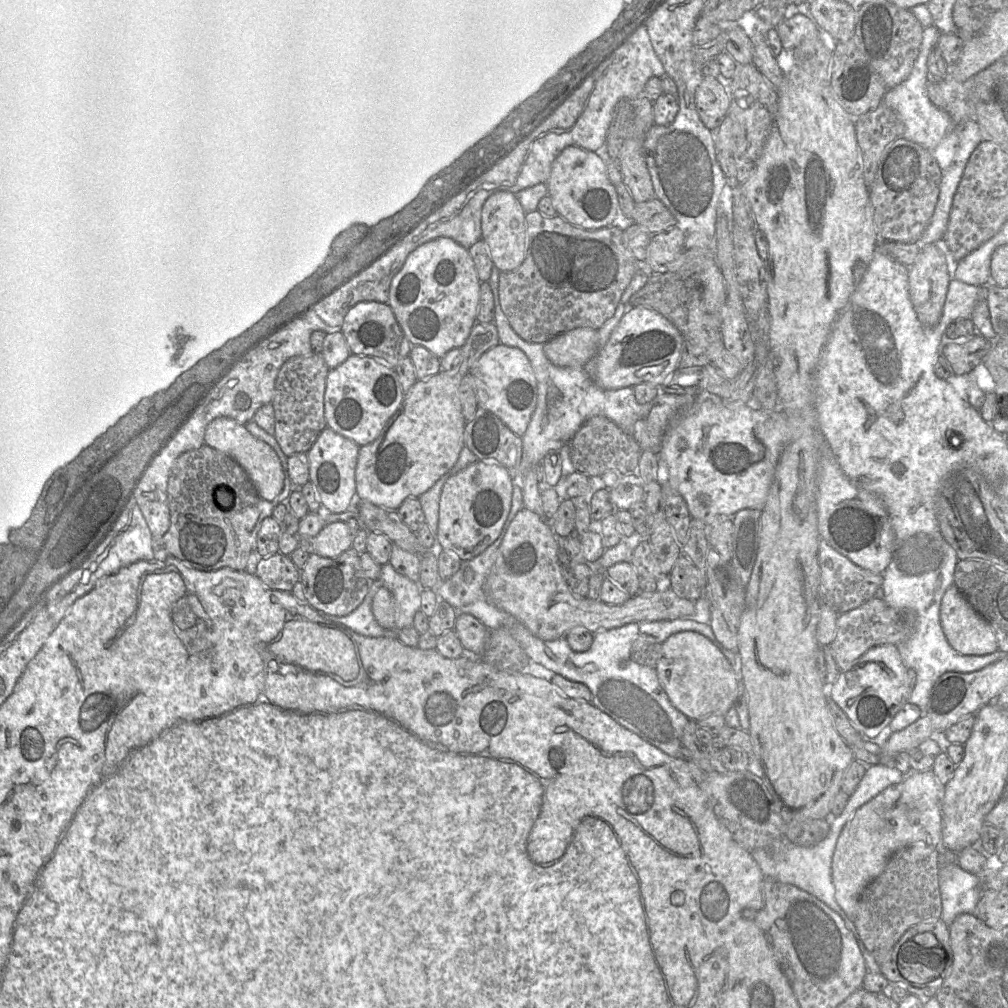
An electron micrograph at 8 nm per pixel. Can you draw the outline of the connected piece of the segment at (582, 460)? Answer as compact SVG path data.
M604 416L588 419L572 437L569 450L574 469L587 477L601 476L607 471L638 476L637 465L641 448L630 435Z

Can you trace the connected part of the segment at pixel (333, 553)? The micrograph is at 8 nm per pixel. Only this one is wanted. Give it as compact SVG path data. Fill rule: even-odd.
M327 522L314 537L315 553L326 558L337 557L351 548L353 538L346 522Z

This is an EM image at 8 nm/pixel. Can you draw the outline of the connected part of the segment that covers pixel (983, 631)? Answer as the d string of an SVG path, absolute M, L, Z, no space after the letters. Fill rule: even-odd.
M952 584L940 606L940 623L950 646L962 655L987 655L998 650L992 627Z

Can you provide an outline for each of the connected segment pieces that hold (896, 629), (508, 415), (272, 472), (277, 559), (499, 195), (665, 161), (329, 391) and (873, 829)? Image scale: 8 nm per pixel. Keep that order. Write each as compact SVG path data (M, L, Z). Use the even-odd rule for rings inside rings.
M874 597L863 605L839 614L836 635L829 645L840 671L848 669L871 648L884 644L900 645L912 634L916 622L915 613L906 608L890 606L883 598Z
M499 343L479 357L469 374L478 407L493 413L515 435L522 437L537 404L537 381L526 354L519 348Z
M227 418L212 420L205 431L205 444L232 457L248 474L259 496L273 501L281 492L285 481L285 472L275 451L265 442L254 437L243 424Z
M280 552L263 557L255 574L267 587L282 591L291 591L300 578L300 570L290 557Z
M498 191L490 195L482 207L482 240L486 243L494 266L500 272L516 270L524 261L527 252L526 212L515 194Z
M677 98L677 102L679 105L679 109L677 112L677 115L673 122L669 125L656 125L654 124L647 132L643 148L644 148L644 156L645 161L647 164L647 168L649 171L649 174L651 176L651 181L653 184L654 194L655 198L660 200L665 207L670 211L670 213L674 216L676 220L676 226L687 235L686 241L685 241L685 250L692 247L701 247L701 248L711 248L714 249L714 237L715 237L715 224L717 219L717 204L720 198L721 191L724 187L724 185L727 182L726 177L723 174L723 171L721 170L719 163L716 159L716 148L714 144L714 133L709 130L700 120L699 115L696 110L695 105L695 99L687 99L685 98L685 102L681 102L679 98Z
M350 354L327 375L324 392L327 427L358 446L365 446L378 438L387 421L400 409L404 396L393 367L370 356Z
M932 770L914 772L862 805L845 824L833 853L831 877L836 902L851 921L859 895L882 873L894 852L916 842L924 842L941 853L944 788Z

